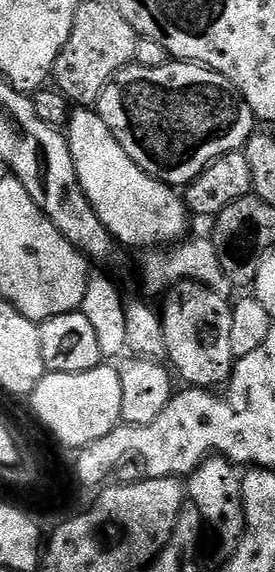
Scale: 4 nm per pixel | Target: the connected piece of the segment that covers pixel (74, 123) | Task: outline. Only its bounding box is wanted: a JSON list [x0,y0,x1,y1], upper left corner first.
[66,109,190,248]

